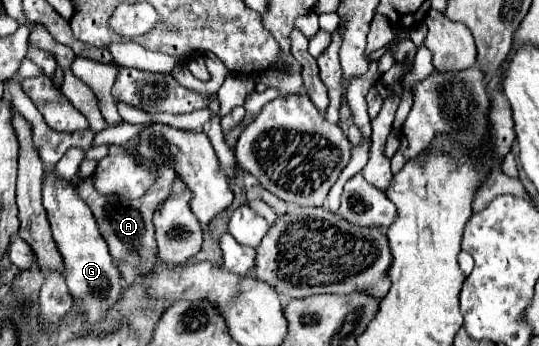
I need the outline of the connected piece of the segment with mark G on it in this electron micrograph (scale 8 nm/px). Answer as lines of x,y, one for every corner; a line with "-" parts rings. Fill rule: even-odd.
49,169
43,181
43,207
47,209
47,219
51,223
55,243
59,245
63,263
67,265
65,279
71,295
81,297
81,303
85,305
85,317
91,323
105,319
107,309
119,301
123,289
119,285
119,269
109,255
107,243
97,229
89,205
83,203
71,181
55,175
53,169

